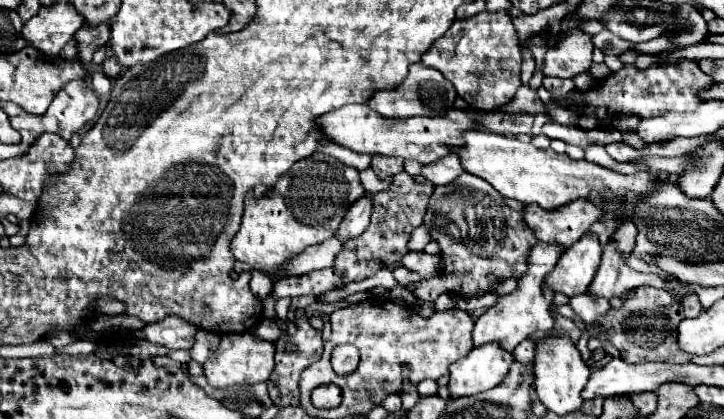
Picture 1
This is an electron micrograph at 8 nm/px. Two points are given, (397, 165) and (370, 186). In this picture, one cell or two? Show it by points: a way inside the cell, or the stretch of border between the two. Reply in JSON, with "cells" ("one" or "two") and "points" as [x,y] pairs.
{"cells":"two","points":[[370,166],[375,171],[375,174],[377,174],[377,176],[379,177],[379,180],[384,181],[388,176],[394,177]]}

